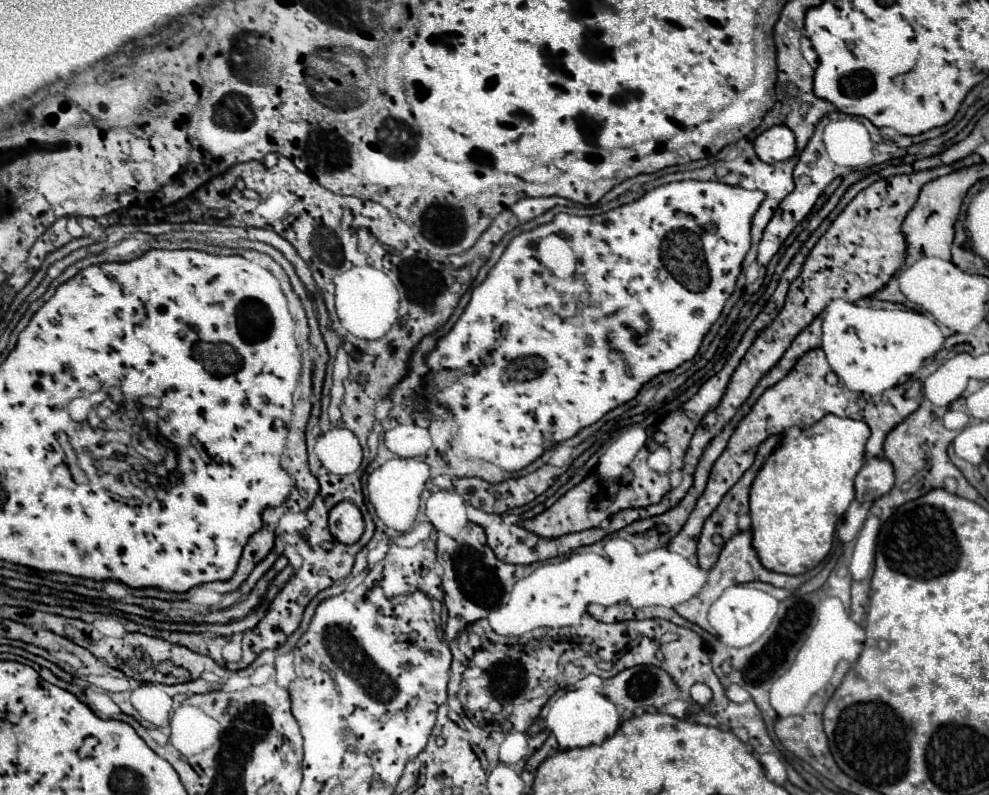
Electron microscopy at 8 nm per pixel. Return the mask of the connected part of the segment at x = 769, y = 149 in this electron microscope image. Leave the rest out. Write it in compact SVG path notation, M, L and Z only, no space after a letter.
M772 126L754 140L754 150L766 164L788 160L796 152L794 134L788 126Z

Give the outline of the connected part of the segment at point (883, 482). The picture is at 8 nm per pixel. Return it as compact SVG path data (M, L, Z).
M866 458L862 470L856 476L856 500L872 502L884 496L894 486L894 470L888 460L882 458Z

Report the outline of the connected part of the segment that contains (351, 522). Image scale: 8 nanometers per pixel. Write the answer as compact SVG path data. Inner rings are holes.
M344 500L330 510L330 532L342 544L354 544L364 532L364 520L356 504Z

